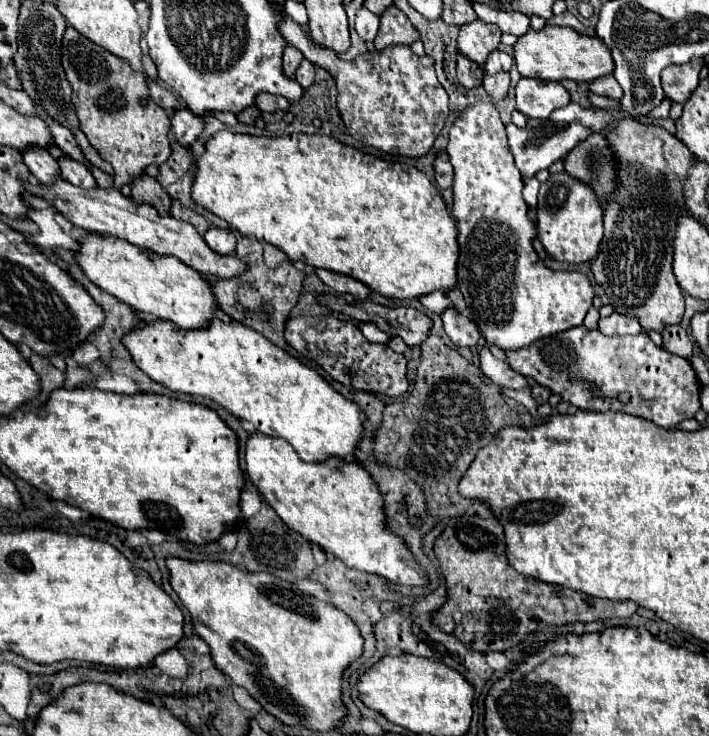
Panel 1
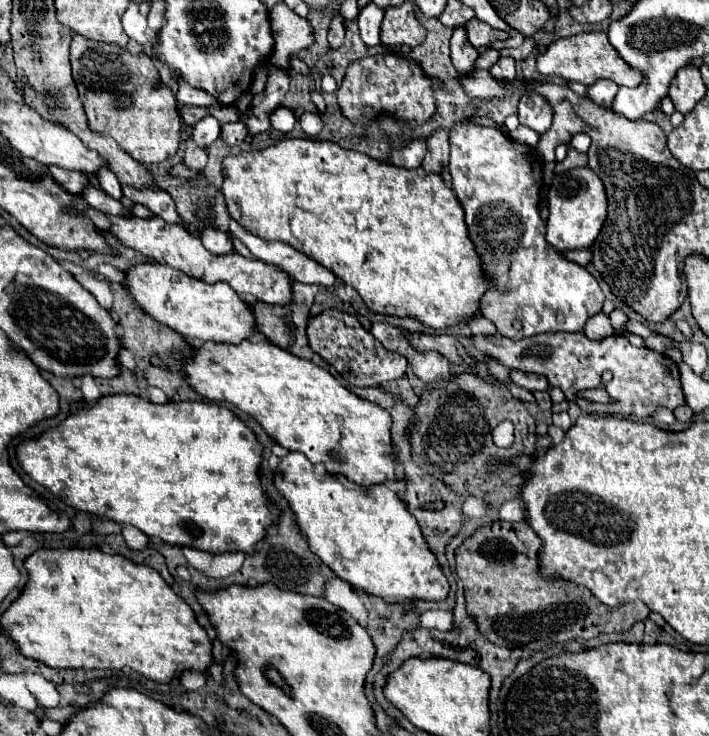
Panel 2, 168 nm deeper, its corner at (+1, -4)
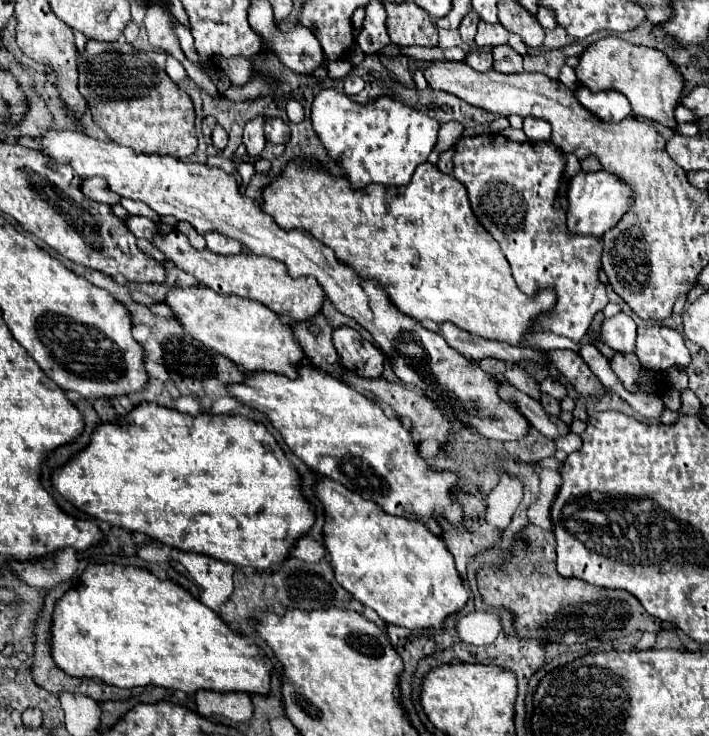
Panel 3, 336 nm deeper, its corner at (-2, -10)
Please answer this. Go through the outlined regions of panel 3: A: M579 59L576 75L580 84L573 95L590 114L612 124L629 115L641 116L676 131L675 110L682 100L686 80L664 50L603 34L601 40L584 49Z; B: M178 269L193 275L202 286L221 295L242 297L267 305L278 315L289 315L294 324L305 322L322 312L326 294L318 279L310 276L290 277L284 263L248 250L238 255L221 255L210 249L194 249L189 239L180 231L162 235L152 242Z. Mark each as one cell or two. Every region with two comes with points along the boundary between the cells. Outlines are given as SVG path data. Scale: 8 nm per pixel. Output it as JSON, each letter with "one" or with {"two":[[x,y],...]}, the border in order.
{"A":{"two":[[580,84],[585,84],[594,91],[618,90],[628,101],[633,114]]},"B":"one"}

